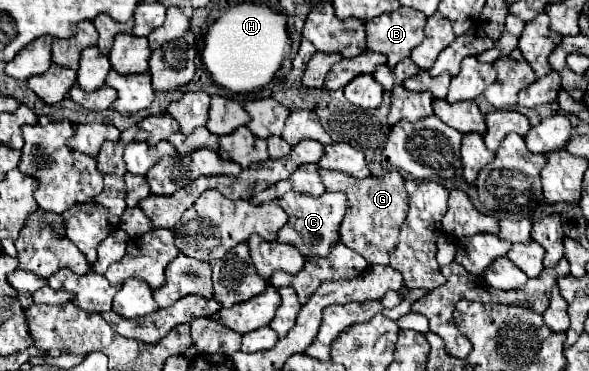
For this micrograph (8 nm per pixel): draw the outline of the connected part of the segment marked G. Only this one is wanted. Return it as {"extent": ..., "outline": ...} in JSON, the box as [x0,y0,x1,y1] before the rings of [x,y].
{"extent":[320,167,408,265],"outline":[[[320,167],[322,183],[328,191],[344,191],[348,195],[348,209],[340,225],[340,243],[360,253],[370,265],[388,265],[388,253],[398,245],[398,229],[406,219],[408,193],[404,179],[398,171],[390,171],[384,177],[356,179],[342,171],[330,171]]]}

